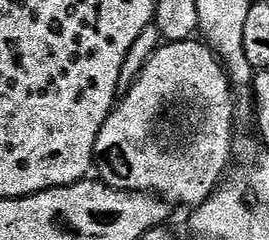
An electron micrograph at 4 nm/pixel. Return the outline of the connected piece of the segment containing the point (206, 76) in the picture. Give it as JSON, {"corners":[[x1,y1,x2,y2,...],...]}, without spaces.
{"corners":[[198,39,189,41,172,41,159,45,158,49,148,59,144,71,136,79,136,83,130,89,121,94,120,100,108,115,104,127,100,127,100,135,96,139,94,148,94,159,96,162,97,176,105,185,110,185,114,189,123,189,126,193,153,193,164,201,177,203,188,207,195,207,204,204,209,199,214,190,227,176,226,168,230,165,230,156,234,153,234,117,236,118,236,93,230,83,230,77,226,74,225,68,218,56,210,50,209,45]]}

